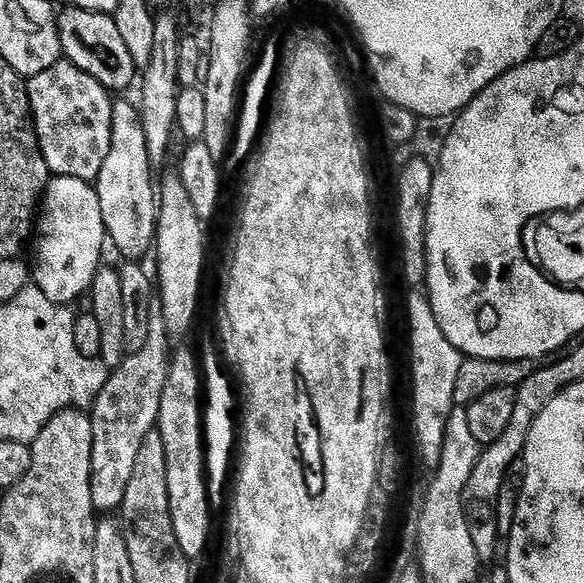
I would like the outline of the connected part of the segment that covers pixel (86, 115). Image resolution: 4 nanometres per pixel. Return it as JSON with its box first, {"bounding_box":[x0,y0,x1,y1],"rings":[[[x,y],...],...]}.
{"bounding_box":[28,60,114,182],"rings":[[[62,60],[28,79],[29,103],[33,109],[33,126],[37,130],[37,139],[47,160],[50,175],[75,176],[84,182],[93,182],[99,176],[107,152],[111,152],[111,120],[113,119],[114,95],[95,76],[87,76],[83,68],[75,68],[67,60]]]}

